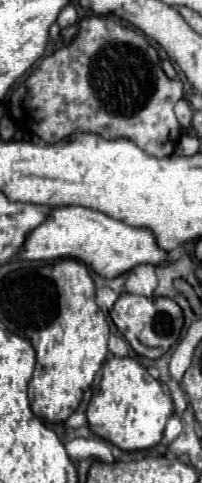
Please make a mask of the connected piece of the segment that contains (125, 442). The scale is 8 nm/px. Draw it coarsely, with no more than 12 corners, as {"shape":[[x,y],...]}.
{"shape":[[129,356],[105,362],[89,428],[121,450],[159,444],[173,400]]}

